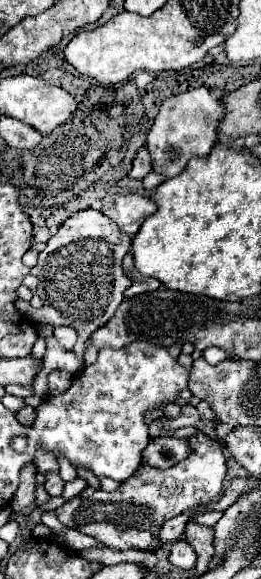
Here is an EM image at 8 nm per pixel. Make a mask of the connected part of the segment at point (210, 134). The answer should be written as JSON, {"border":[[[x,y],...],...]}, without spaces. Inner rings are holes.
{"border":[[[196,87],[164,99],[160,113],[146,137],[146,147],[152,157],[152,169],[166,177],[176,177],[178,173],[182,173],[190,157],[208,155],[218,141],[218,125],[224,115],[226,109],[222,105],[222,99],[214,95],[210,87]]]}

